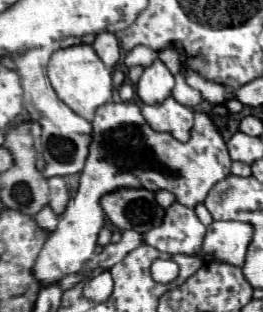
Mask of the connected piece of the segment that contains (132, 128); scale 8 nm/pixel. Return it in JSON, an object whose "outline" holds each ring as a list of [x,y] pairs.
{"outline":[[[135,101],[101,105],[93,119],[93,141],[85,169],[81,171],[79,191],[75,199],[69,201],[65,213],[59,215],[57,229],[49,233],[33,265],[33,277],[41,287],[59,283],[61,277],[77,273],[81,265],[93,257],[97,235],[105,223],[105,215],[99,205],[99,199],[105,193],[121,187],[143,187],[147,191],[167,189],[181,205],[195,209],[197,203],[205,201],[209,189],[229,173],[231,157],[227,153],[227,145],[209,115],[195,113],[191,139],[187,143],[179,143],[169,133],[155,133],[145,123],[141,107]]]}

